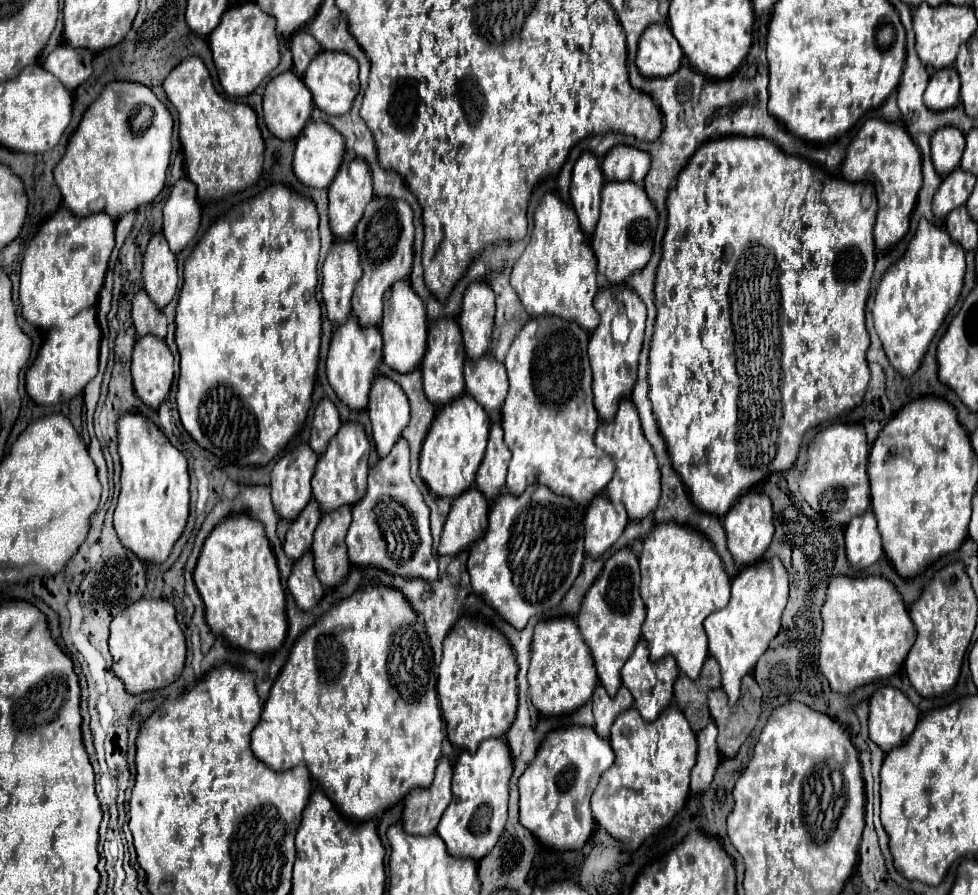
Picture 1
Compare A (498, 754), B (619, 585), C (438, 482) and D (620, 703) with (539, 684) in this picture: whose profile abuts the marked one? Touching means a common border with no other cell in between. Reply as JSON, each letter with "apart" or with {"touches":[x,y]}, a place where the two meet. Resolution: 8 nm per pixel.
{"A":"apart","B":{"touches":[588,649]},"C":"apart","D":{"touches":[593,691]}}

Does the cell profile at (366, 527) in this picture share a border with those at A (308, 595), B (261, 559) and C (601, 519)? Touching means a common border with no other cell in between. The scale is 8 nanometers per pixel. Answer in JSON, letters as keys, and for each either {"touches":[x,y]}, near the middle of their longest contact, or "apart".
{"A":"apart","B":"apart","C":"apart"}

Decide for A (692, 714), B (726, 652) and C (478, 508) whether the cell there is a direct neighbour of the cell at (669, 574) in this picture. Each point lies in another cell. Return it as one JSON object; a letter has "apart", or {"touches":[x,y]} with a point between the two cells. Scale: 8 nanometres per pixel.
{"A":{"touches":[699,673]},"B":{"touches":[711,613]},"C":"apart"}

